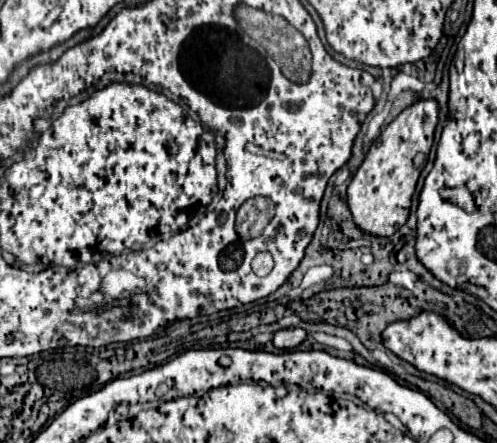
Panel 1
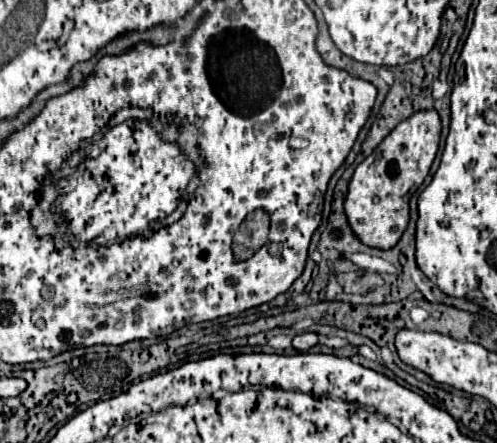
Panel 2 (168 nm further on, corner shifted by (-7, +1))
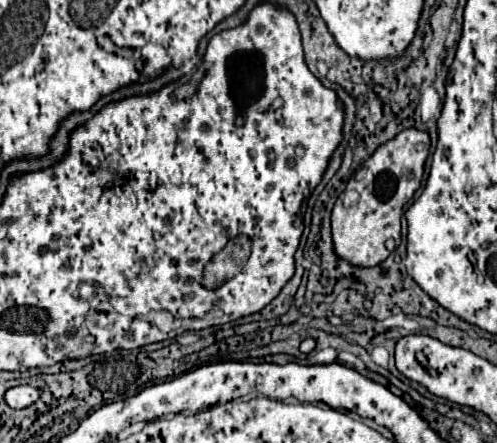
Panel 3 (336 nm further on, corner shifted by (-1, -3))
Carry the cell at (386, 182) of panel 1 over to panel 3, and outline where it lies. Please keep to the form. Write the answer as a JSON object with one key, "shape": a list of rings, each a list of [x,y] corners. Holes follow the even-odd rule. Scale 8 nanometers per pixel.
{"shape":[[[415,127],[403,129],[391,141],[377,147],[377,151],[351,177],[347,187],[359,193],[359,203],[353,207],[345,207],[339,201],[335,203],[331,215],[333,243],[341,259],[359,267],[379,265],[389,257],[389,249],[385,247],[387,237],[392,237],[397,245],[400,244],[403,205],[413,197],[413,193],[421,185],[425,161],[429,157],[429,147],[431,139],[427,131]]]}

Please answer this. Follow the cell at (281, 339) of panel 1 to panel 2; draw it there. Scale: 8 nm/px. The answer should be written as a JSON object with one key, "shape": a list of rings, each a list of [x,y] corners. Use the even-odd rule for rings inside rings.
{"shape":[[[301,333],[301,335],[295,335],[293,339],[293,347],[297,351],[309,351],[313,345],[317,345],[319,337],[315,333]]]}

